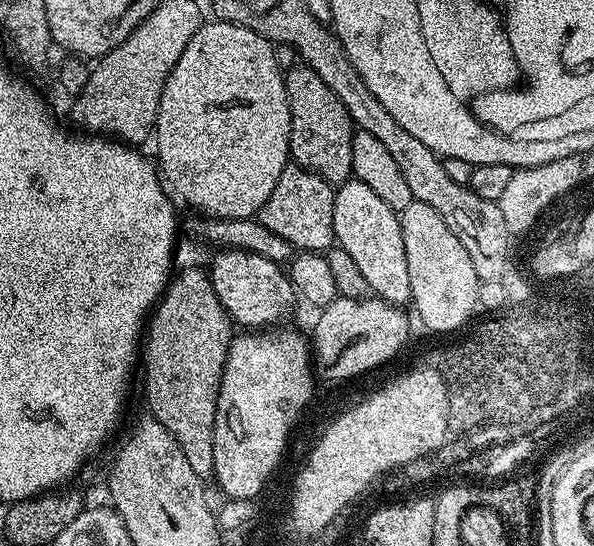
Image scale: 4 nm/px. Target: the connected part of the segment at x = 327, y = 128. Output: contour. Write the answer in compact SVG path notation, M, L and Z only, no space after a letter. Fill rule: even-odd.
M309 66L294 68L285 73L286 97L290 103L290 160L297 167L315 172L337 186L351 179L352 142L356 129L344 102L332 94L332 90Z

